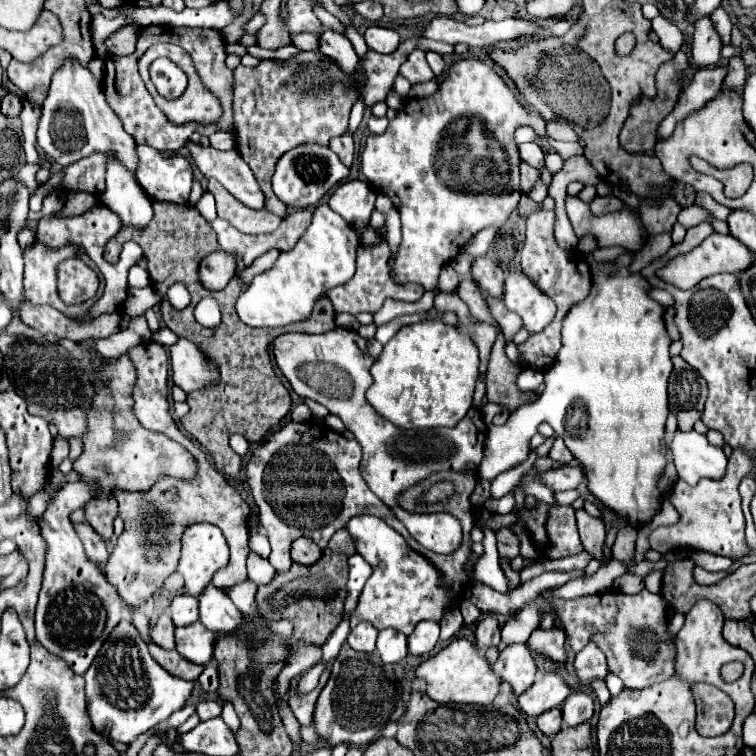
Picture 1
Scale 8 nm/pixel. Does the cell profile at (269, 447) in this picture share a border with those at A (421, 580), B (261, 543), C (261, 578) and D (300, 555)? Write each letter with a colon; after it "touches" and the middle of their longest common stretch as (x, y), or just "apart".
A: touches (407, 543)
B: touches (269, 545)
C: touches (271, 564)
D: touches (305, 537)

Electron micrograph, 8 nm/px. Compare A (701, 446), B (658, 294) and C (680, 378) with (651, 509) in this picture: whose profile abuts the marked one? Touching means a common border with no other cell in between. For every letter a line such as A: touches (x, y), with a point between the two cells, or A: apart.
A: touches (667, 450)
B: touches (654, 299)
C: touches (667, 385)

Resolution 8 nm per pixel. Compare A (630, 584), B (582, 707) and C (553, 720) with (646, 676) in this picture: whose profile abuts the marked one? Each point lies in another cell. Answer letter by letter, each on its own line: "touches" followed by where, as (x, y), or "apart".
A: touches (627, 593)
B: apart
C: apart

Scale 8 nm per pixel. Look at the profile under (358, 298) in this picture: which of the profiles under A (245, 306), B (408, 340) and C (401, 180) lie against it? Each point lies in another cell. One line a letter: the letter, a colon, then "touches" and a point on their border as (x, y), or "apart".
A: touches (352, 275)
B: apart
C: touches (403, 282)

